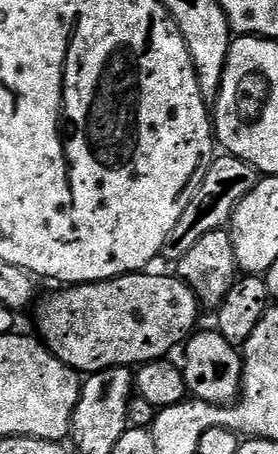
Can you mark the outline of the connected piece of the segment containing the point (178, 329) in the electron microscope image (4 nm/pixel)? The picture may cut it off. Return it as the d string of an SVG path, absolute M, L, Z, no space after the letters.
M139 271L112 280L67 286L42 303L40 301L36 307L36 319L43 344L66 366L84 375L99 373L100 370L141 367L148 362L167 358L176 345L181 346L193 334L202 307L182 278L150 272Z

